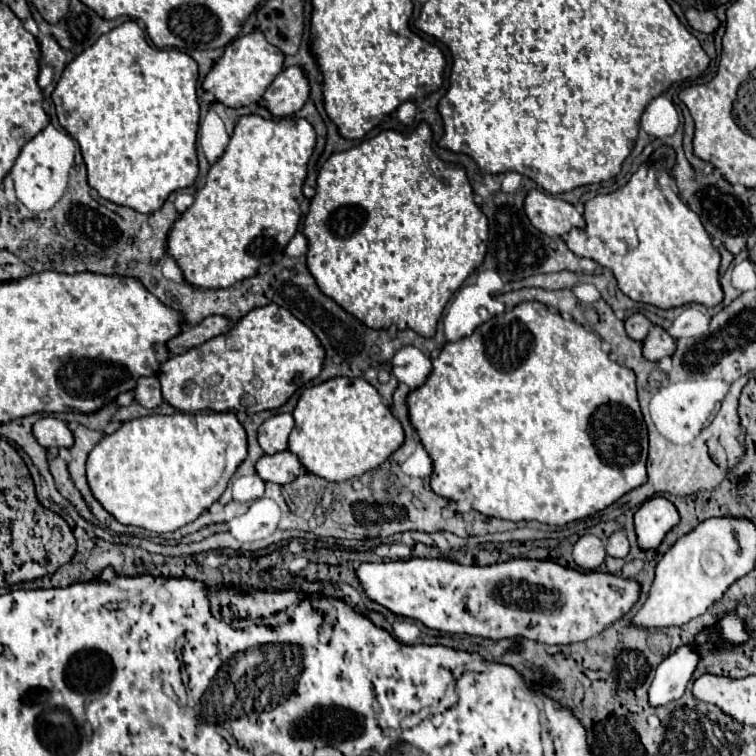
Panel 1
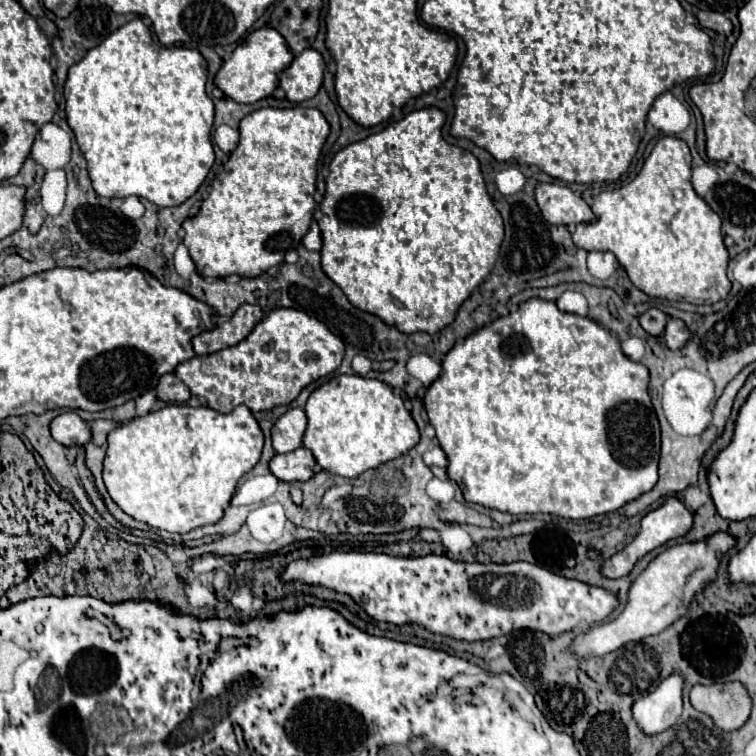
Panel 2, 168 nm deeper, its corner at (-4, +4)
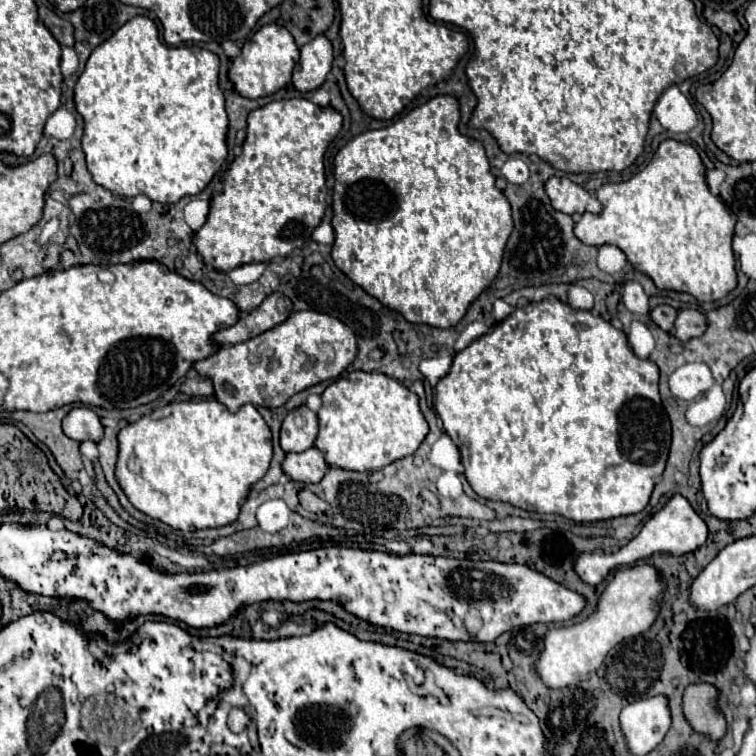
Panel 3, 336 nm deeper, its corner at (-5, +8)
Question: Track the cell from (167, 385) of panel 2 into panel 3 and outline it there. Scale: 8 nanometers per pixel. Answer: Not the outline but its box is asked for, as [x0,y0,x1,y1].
[181,369,213,397]

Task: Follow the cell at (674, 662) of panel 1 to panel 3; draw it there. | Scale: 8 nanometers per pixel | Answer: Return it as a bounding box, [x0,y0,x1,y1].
[621,695,671,755]

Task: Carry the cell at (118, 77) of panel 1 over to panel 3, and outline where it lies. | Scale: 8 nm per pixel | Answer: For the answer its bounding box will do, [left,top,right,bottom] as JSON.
[75,17,227,203]

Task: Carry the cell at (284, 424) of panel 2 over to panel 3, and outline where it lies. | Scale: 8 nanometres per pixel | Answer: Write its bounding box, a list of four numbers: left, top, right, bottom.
[281,405,317,453]

